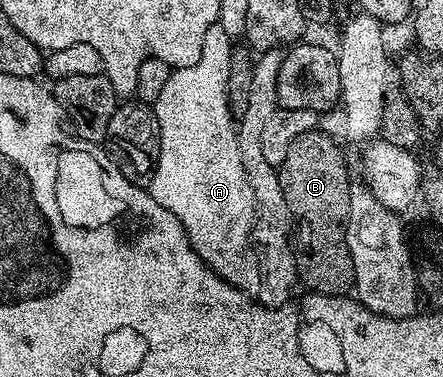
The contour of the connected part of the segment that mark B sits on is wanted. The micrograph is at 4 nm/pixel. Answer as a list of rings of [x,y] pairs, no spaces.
[[[320,130],[303,133],[287,147],[287,159],[279,166],[279,176],[283,187],[283,199],[287,199],[287,205],[292,206],[293,213],[298,218],[298,228],[301,240],[297,248],[297,275],[303,279],[306,290],[315,293],[332,293],[341,295],[350,288],[353,280],[353,264],[351,263],[351,251],[347,247],[345,238],[345,224],[349,218],[349,169],[345,166],[345,157],[341,149]]]

